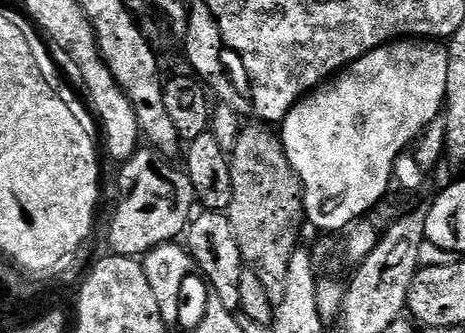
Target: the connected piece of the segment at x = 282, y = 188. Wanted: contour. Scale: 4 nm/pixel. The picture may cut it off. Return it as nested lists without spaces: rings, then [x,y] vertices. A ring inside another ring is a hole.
[[[244,125],[239,131],[236,146],[229,154],[232,174],[232,202],[225,211],[233,236],[237,236],[237,248],[241,252],[246,269],[251,270],[268,288],[275,288],[283,281],[289,268],[291,254],[297,249],[295,241],[299,238],[299,225],[305,222],[303,213],[303,185],[283,151],[280,135],[275,134],[270,125]]]

